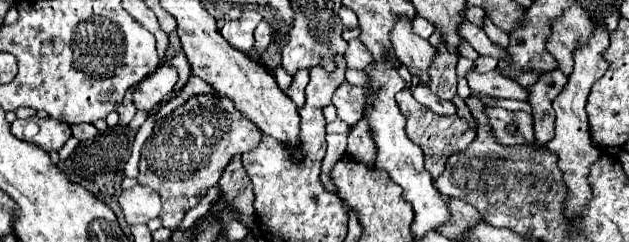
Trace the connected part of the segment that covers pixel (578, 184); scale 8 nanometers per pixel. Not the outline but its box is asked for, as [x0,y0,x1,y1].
[546,21,608,217]

